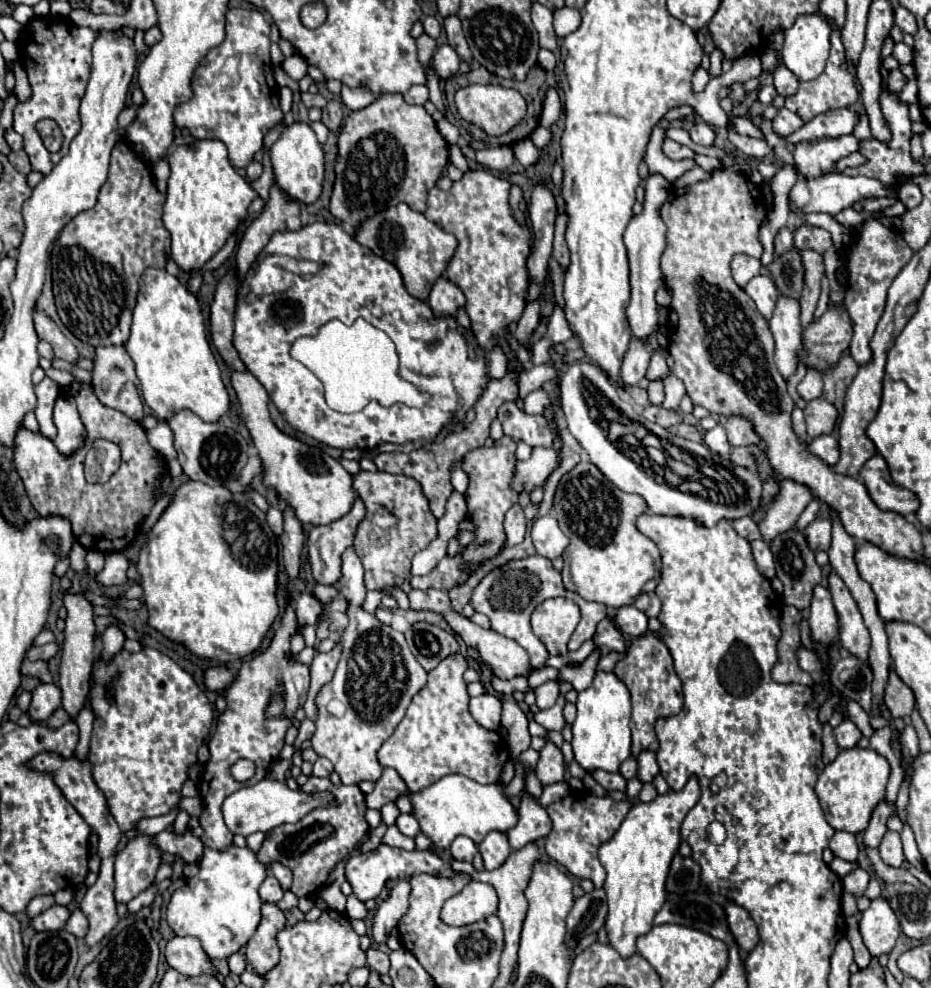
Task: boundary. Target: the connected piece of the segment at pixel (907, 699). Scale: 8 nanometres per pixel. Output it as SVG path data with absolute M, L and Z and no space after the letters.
M895 671L889 673L889 685L885 691L885 705L887 705L893 719L909 717L913 707L915 707L913 691L897 677Z

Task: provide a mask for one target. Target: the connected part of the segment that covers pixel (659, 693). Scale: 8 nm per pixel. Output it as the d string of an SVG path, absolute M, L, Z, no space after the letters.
M645 633L637 637L629 649L625 651L625 657L617 661L613 673L627 685L631 693L633 703L633 717L631 717L631 733L633 733L633 747L631 753L639 755L641 751L657 751L659 741L655 733L655 723L661 717L677 715L683 709L683 691L681 681L673 669L673 659L665 643L653 635Z

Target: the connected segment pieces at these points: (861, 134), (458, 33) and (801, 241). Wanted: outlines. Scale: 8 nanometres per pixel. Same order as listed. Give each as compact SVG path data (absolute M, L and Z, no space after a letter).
M859 113L859 115L857 115L857 125L855 125L853 135L855 135L859 141L871 137L871 129L869 129L869 117L867 117L867 113Z
M447 15L445 21L443 21L443 27L445 27L445 33L447 33L449 45L457 51L457 55L465 61L471 61L471 51L469 51L469 45L465 41L459 17L457 15Z
M801 225L797 231L795 231L795 247L797 249L815 249L819 253L825 253L829 247L833 247L833 241L831 241L831 233L825 231L825 229L813 227L813 225Z

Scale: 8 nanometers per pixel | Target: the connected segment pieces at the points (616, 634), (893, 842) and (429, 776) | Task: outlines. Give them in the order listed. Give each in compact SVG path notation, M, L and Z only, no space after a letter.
M607 615L603 621L599 621L597 631L593 635L593 643L595 643L595 649L599 649L601 657L609 655L613 651L617 651L617 653L625 651L625 639L623 639L621 631L617 629L615 619L611 615Z
M887 831L881 845L879 845L879 853L881 853L881 859L891 865L891 867L901 867L903 861L905 861L905 855L903 855L903 847L901 847L901 837L899 833L895 831Z
M449 655L429 671L427 685L413 697L403 721L377 751L381 767L395 769L411 795L449 773L461 773L477 783L495 783L501 777L503 765L511 759L507 741L471 717L467 709L469 695L463 681L465 669L467 663L463 655Z

